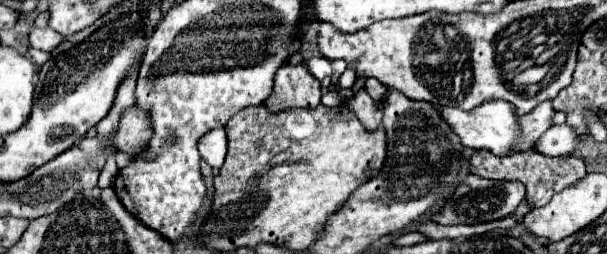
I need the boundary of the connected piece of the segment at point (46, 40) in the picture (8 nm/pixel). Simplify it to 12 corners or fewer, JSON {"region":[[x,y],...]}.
{"region":[[29,31],[29,45],[51,51],[65,37],[55,31]]}

